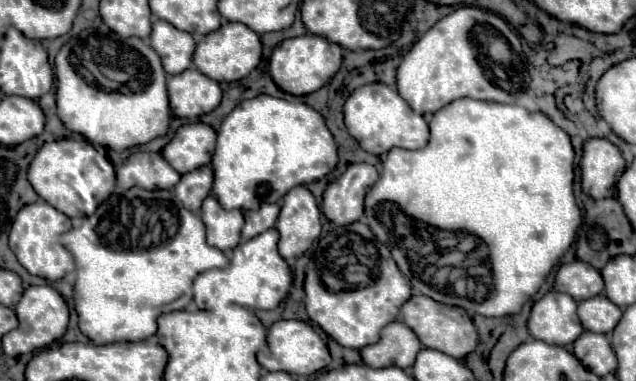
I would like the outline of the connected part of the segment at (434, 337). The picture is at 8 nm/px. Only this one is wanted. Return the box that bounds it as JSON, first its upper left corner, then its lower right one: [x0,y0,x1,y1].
[400,299,478,359]

